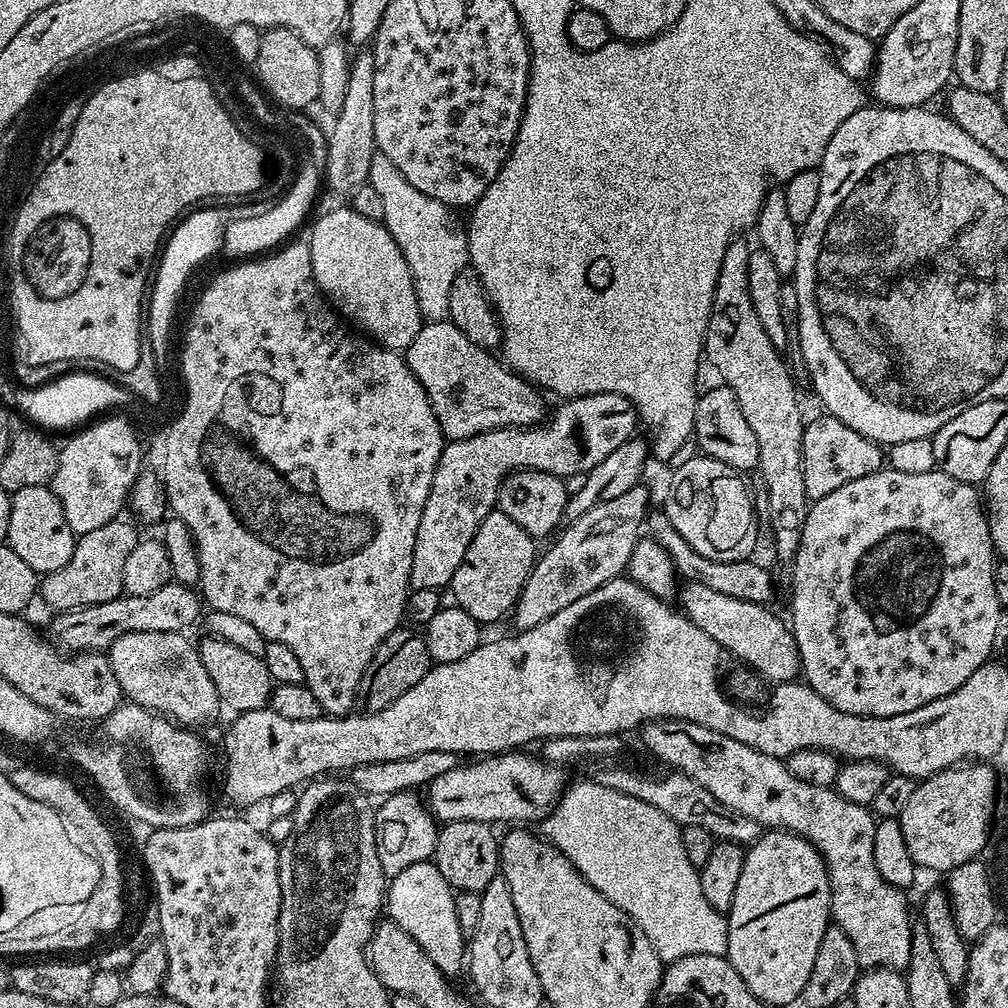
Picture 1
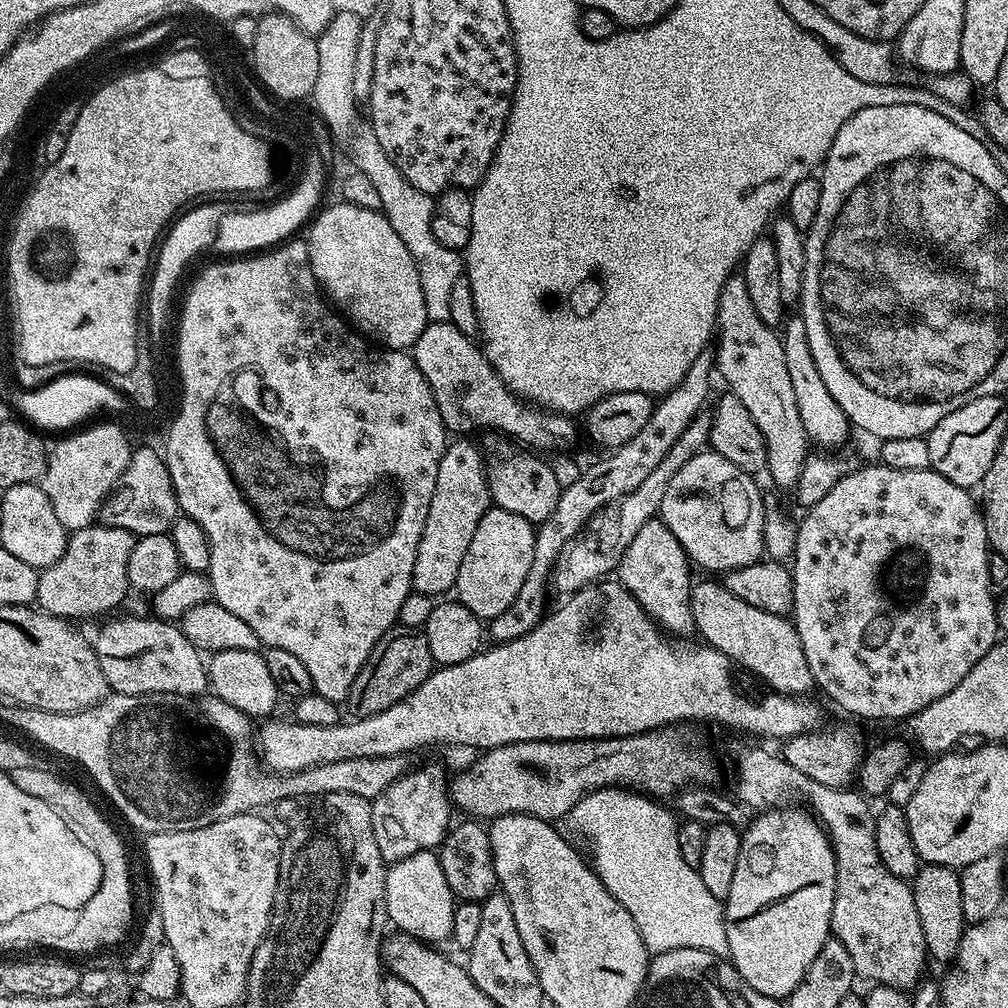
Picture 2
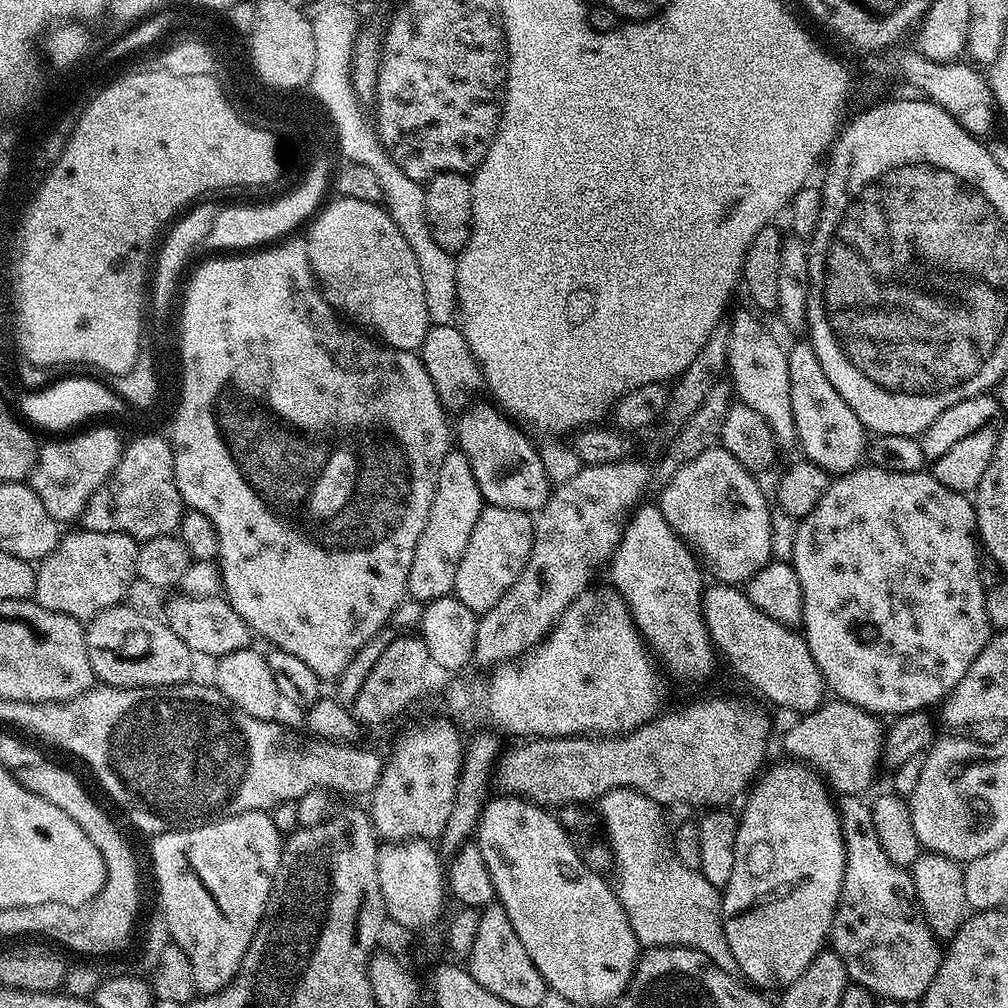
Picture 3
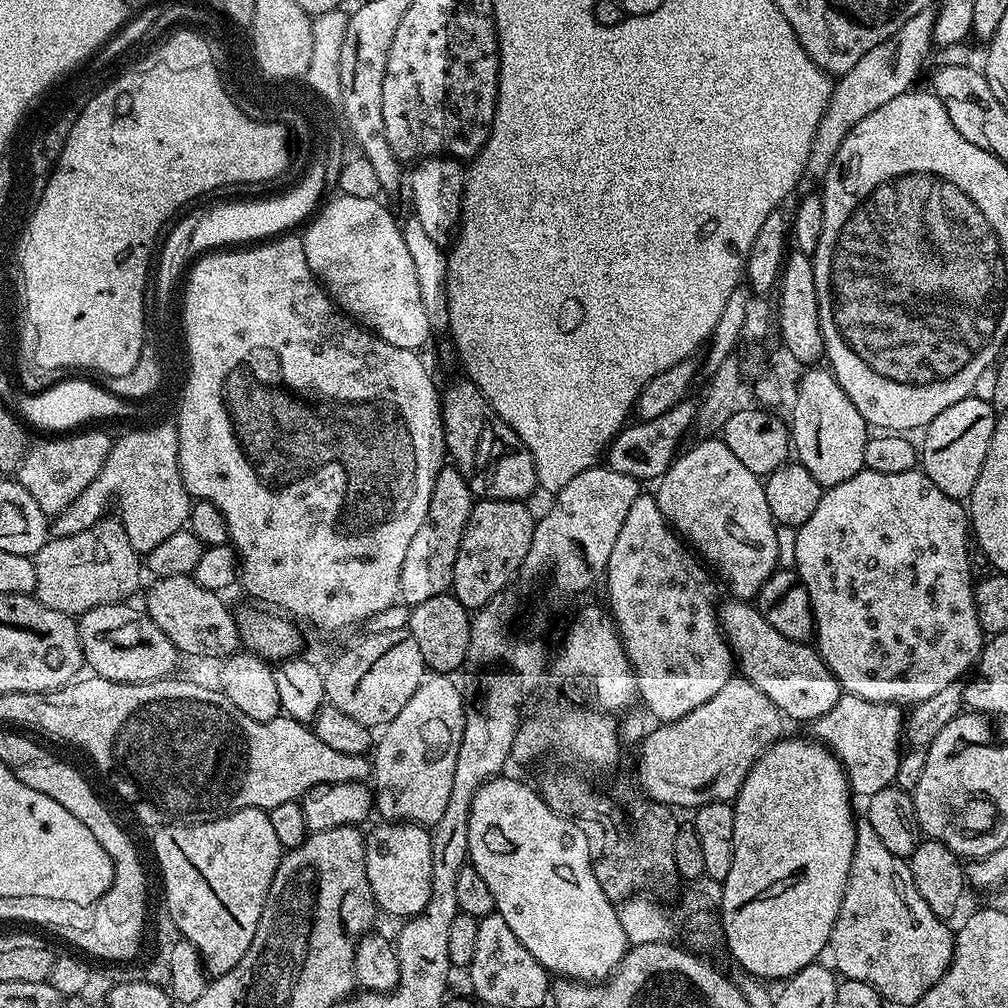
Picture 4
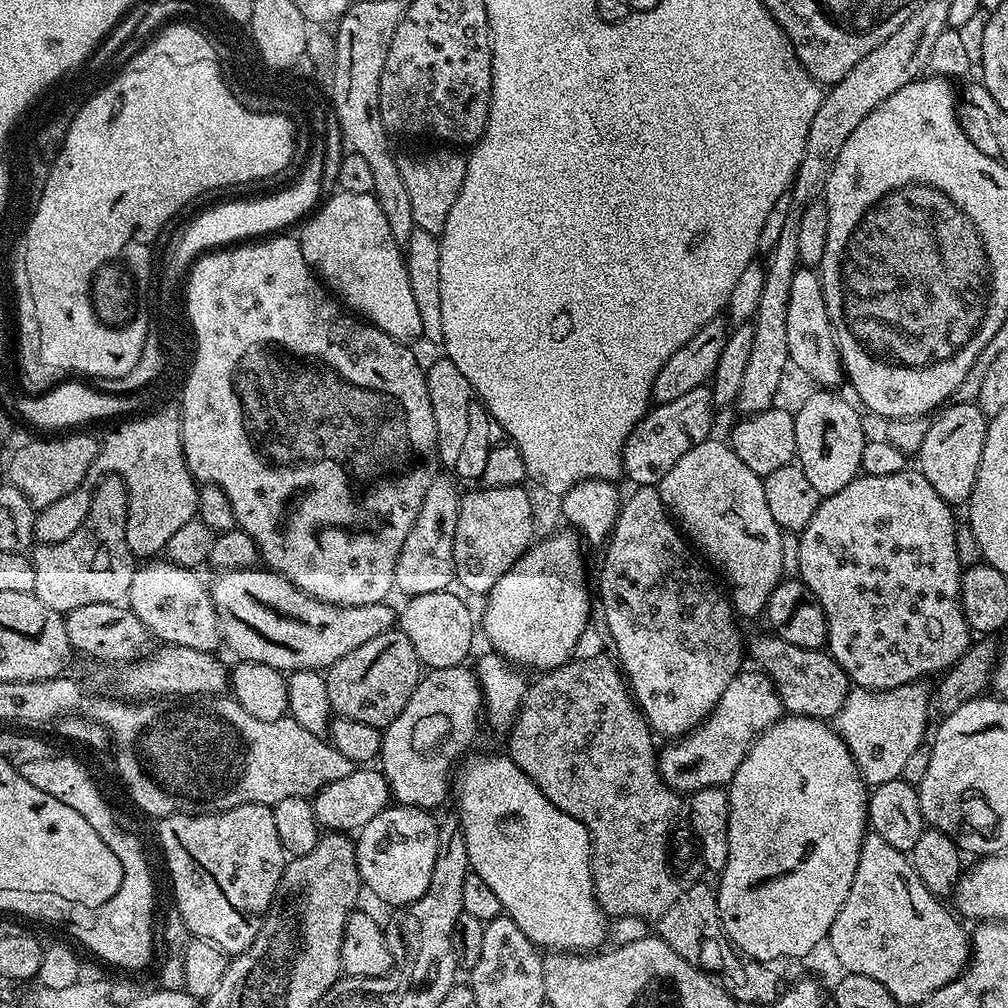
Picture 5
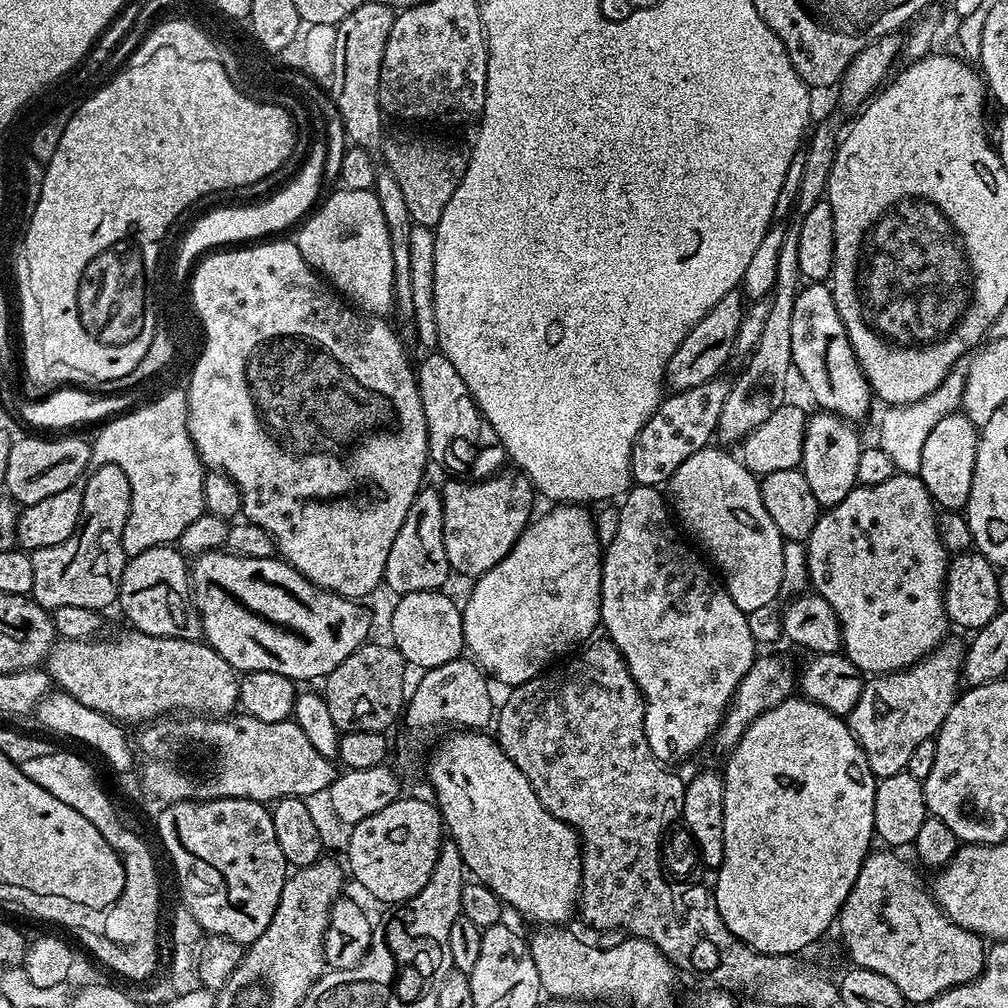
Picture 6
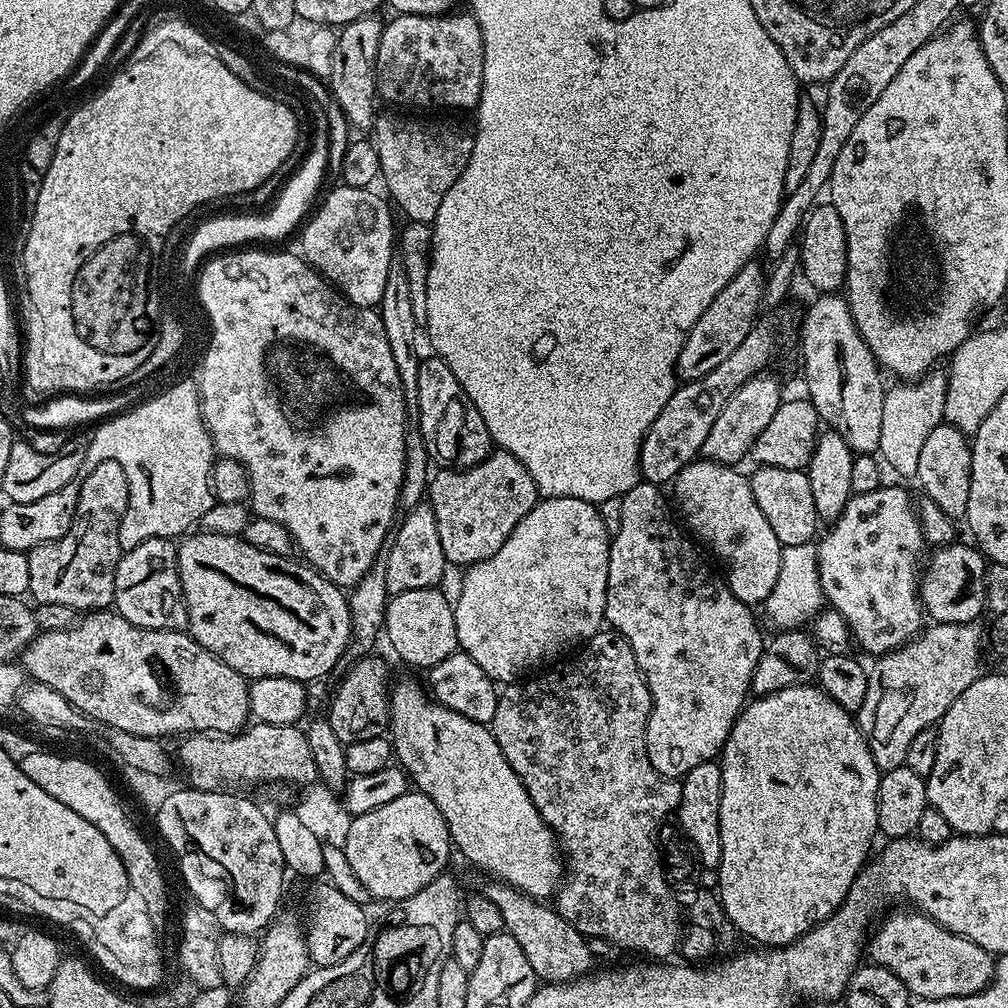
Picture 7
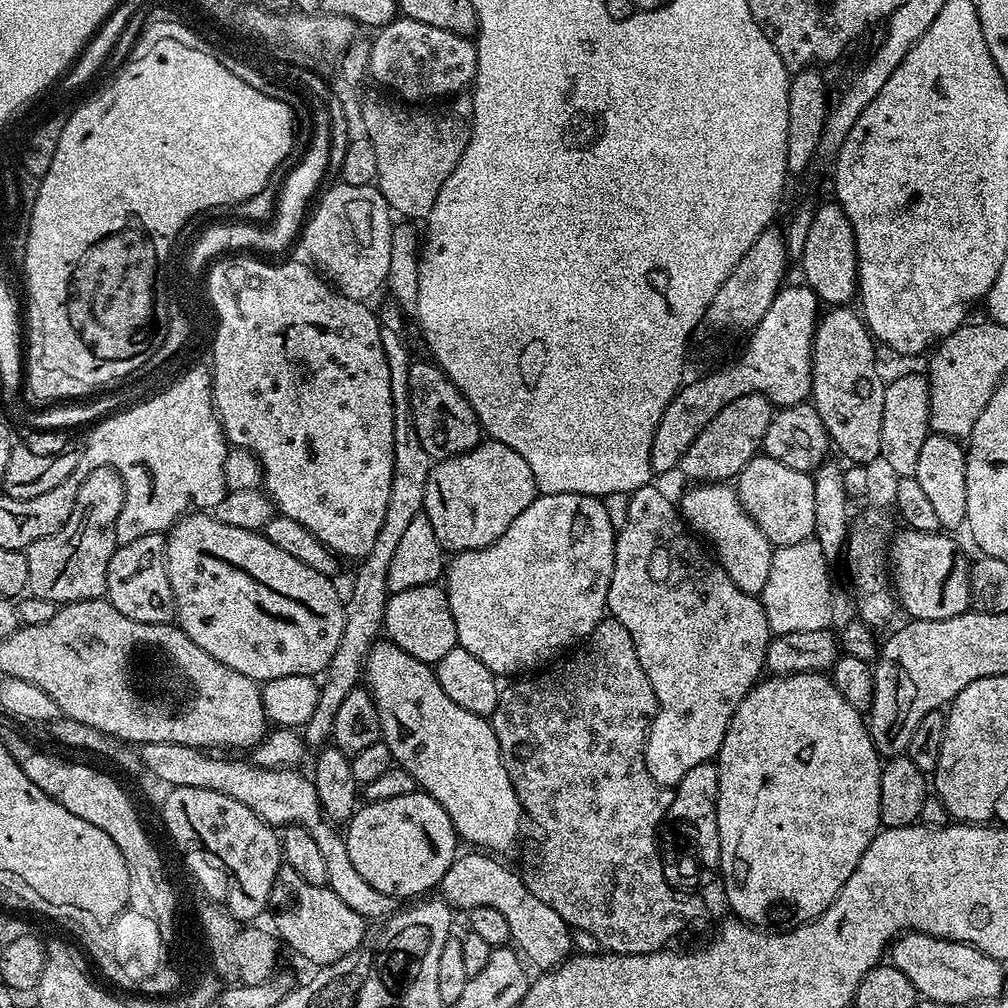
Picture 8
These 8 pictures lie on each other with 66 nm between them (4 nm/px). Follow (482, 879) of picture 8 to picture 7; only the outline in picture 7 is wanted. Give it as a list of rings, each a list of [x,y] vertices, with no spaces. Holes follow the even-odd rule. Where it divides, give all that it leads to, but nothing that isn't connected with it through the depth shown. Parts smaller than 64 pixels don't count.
[[[488,882],[482,888],[484,896],[490,902],[498,902],[498,910],[502,910],[504,927],[522,946],[526,958],[530,958],[530,966],[534,966],[537,981],[550,984],[565,984],[578,976],[593,971],[594,957],[588,949],[588,941],[566,918],[556,912],[555,907],[533,899],[509,884]],[[548,907],[548,908],[547,908]]]

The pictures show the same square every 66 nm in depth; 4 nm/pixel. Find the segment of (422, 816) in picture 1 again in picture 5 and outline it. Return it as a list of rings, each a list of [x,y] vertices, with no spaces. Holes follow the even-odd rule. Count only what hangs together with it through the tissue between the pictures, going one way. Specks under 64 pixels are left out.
[[[461,666],[425,671],[402,714],[383,729],[378,768],[384,773],[391,799],[397,805],[436,810],[447,796],[449,799],[450,773],[469,751],[468,743],[475,738],[476,727],[482,724],[480,684],[466,669]]]

